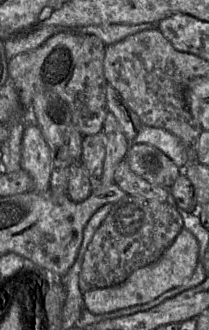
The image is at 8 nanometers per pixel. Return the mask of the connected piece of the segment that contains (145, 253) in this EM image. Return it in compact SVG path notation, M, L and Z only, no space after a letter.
M127 194L113 204L87 247L79 274L80 291L123 282L135 270L158 260L183 227L181 215L169 203Z

